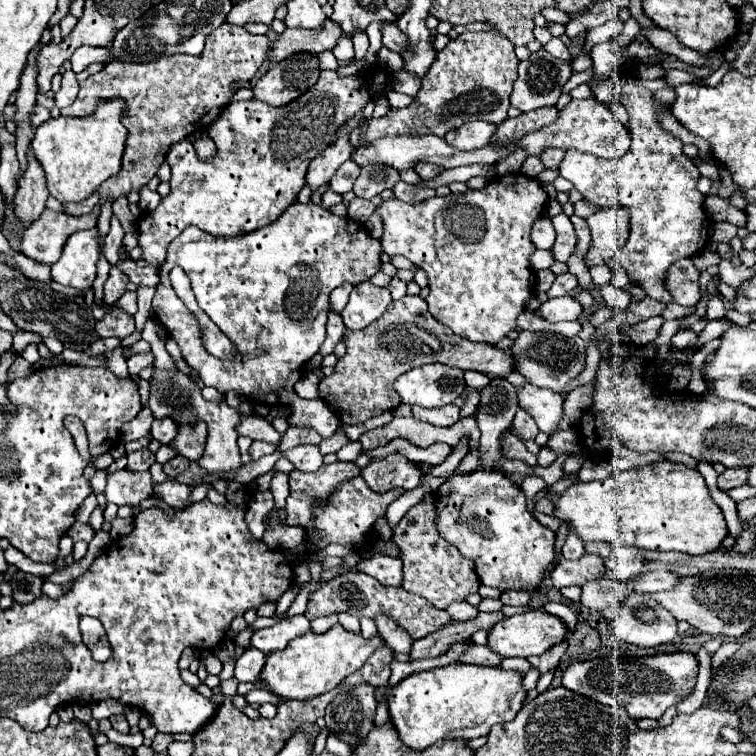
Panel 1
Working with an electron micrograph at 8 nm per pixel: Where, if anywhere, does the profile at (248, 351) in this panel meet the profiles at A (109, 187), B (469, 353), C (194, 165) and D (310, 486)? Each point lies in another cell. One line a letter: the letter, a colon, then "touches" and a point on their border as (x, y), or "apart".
A: apart
B: touches (335, 413)
C: touches (223, 237)
D: apart

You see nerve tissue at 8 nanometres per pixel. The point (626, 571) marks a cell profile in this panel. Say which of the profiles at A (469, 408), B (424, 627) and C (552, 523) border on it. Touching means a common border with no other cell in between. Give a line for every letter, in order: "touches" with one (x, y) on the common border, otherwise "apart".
A: apart
B: apart
C: apart

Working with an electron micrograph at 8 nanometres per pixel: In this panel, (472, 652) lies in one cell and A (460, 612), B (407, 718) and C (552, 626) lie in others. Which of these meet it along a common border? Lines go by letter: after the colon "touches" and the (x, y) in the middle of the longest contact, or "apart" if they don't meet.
A: apart
B: touches (478, 664)
C: touches (493, 651)

